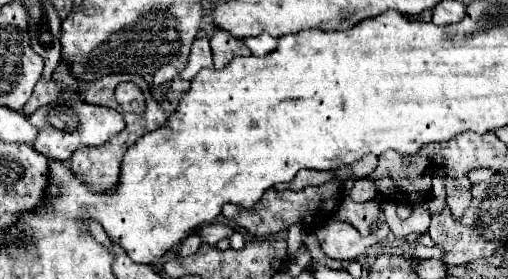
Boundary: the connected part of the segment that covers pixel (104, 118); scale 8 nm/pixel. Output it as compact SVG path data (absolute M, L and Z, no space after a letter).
M64 100L56 106L42 106L28 120L40 130L32 146L50 160L70 160L74 150L78 150L80 146L100 146L126 126L120 112L104 106L94 106L82 100Z

